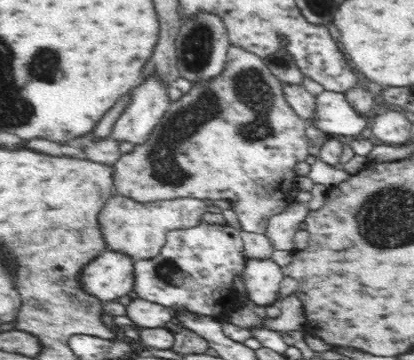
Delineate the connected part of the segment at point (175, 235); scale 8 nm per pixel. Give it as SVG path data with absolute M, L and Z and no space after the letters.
M202 221L189 229L170 231L157 257L134 263L134 291L139 298L174 311L186 309L191 313L225 319L240 301L233 279L244 273L247 261L241 230L227 223L219 225Z

